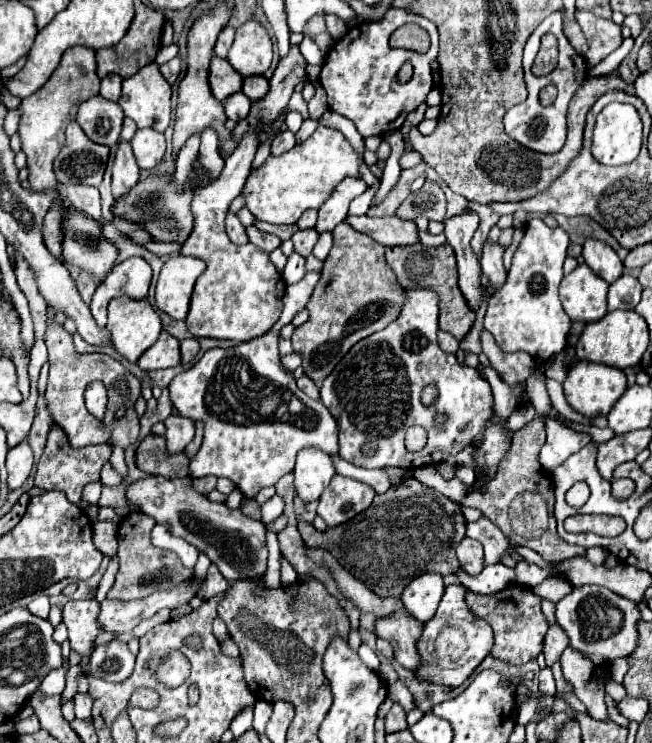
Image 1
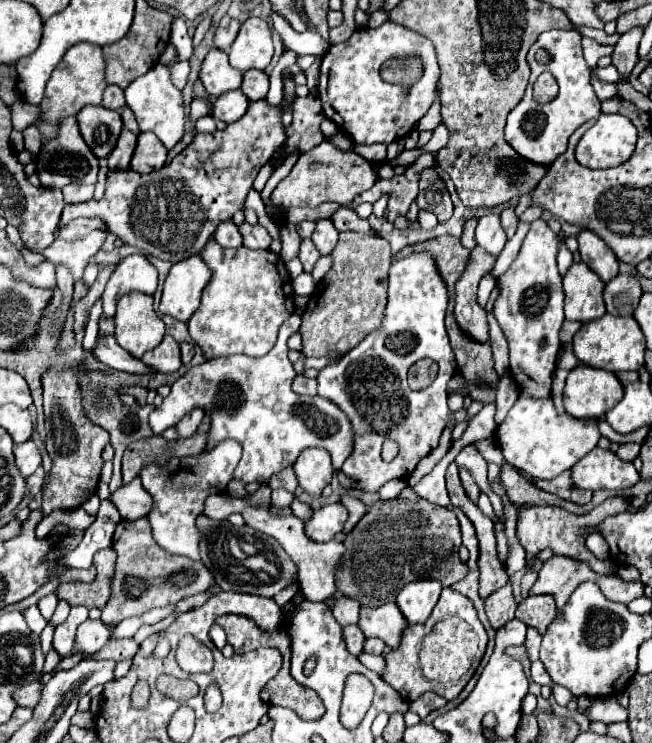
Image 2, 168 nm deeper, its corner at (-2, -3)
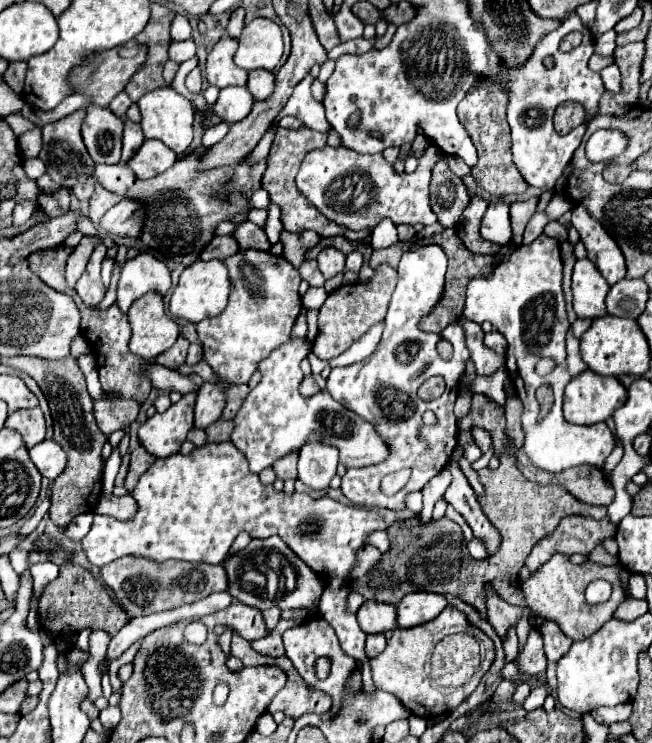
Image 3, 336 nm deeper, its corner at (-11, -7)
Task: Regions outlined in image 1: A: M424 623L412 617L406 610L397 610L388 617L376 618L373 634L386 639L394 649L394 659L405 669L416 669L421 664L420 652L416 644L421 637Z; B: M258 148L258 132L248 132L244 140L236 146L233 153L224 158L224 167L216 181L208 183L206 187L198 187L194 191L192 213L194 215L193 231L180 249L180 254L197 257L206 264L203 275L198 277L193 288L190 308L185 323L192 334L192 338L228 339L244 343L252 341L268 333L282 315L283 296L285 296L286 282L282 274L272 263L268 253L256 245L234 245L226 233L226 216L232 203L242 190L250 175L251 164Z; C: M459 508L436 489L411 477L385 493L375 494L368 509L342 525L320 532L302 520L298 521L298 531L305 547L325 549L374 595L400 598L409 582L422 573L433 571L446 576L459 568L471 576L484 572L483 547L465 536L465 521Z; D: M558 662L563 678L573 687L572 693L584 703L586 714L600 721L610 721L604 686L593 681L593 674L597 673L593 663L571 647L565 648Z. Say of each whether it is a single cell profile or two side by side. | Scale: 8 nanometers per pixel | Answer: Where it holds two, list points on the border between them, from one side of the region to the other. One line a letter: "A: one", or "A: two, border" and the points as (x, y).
A: one
B: one
C: two, border (464, 535), (455, 548), (460, 567)
D: one

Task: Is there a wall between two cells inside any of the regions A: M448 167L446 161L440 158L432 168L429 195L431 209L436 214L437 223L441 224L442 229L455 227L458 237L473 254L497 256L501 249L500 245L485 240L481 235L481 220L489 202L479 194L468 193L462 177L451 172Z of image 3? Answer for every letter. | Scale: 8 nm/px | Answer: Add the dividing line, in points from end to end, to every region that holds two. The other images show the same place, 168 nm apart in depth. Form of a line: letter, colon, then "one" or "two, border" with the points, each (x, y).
A: two, border (471, 193), (467, 206), (459, 215), (456, 226)

